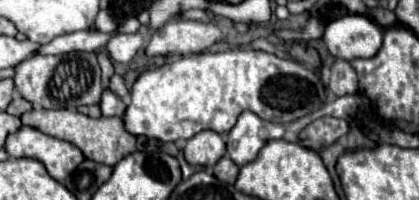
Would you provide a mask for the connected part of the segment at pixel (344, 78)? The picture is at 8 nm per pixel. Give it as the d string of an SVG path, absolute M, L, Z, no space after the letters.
M335 59L335 63L331 65L329 89L331 89L331 93L335 93L337 97L357 93L357 73L355 73L355 69L353 69L347 61Z

